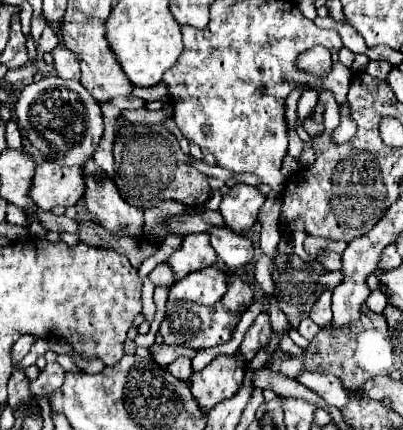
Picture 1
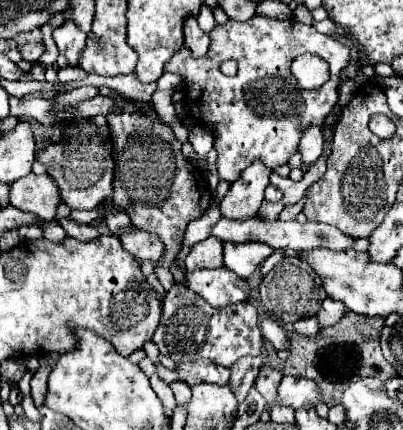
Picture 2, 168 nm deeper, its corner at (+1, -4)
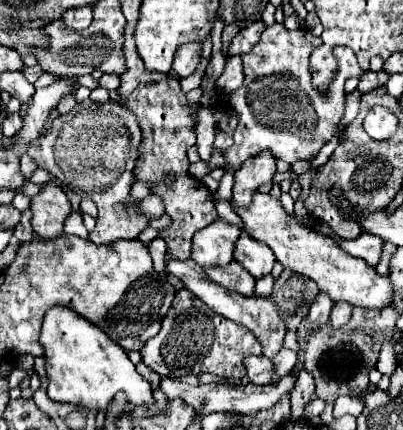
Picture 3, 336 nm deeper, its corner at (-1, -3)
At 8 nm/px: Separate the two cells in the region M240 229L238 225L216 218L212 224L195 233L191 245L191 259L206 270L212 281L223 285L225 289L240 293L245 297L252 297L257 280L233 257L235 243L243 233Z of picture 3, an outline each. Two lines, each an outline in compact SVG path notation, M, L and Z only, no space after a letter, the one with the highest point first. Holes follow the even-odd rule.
M216 218L192 239L191 259L204 269L225 266L234 260L235 243L243 233L238 225Z
M232 260L225 266L209 267L205 269L208 277L225 289L245 295L245 297L254 296L256 279L250 272L244 269L239 261Z

